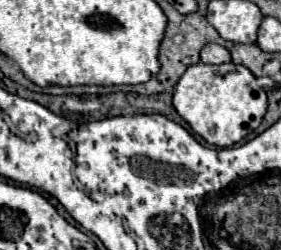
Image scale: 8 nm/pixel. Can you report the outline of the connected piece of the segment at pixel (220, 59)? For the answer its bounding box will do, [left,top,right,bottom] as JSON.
[200,44,230,64]

